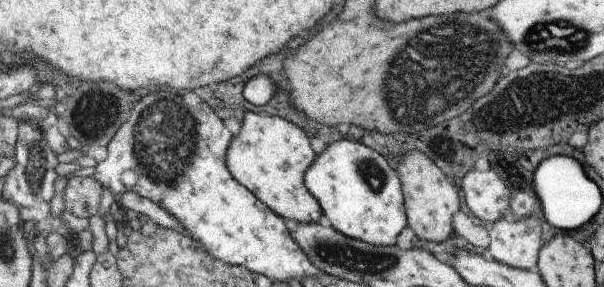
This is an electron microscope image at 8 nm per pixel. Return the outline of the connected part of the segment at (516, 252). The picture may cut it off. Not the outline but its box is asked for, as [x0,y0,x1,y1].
[486,216,541,269]

